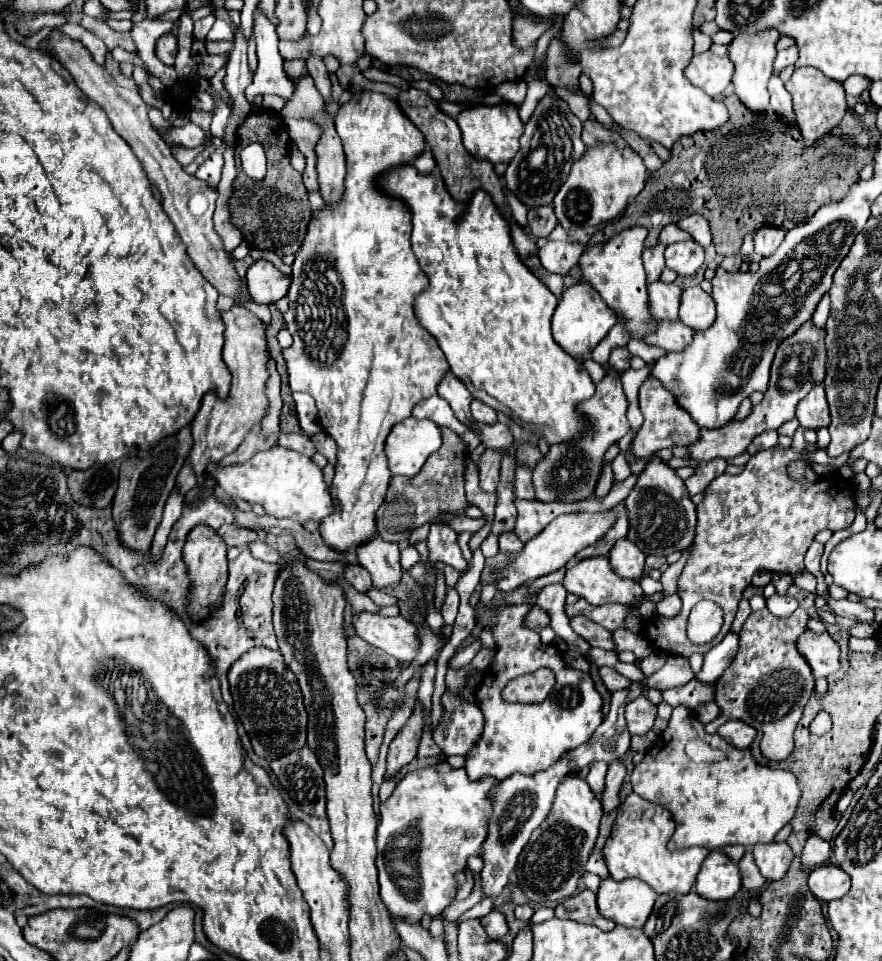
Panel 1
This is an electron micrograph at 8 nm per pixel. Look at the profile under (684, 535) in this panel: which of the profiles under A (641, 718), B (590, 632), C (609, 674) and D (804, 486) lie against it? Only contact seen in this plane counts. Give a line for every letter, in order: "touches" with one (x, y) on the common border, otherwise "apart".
A: apart
B: apart
C: apart
D: touches (695, 527)

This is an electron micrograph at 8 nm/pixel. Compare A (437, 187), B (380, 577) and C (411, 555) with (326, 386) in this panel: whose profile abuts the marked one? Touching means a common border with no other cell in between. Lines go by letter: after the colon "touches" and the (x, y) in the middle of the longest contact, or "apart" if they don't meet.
A: touches (415, 258)
B: touches (364, 540)
C: apart

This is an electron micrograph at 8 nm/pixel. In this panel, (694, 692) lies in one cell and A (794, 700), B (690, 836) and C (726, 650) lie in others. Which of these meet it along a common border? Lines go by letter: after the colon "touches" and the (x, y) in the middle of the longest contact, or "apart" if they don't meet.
A: touches (713, 691)
B: touches (684, 705)
C: touches (703, 683)

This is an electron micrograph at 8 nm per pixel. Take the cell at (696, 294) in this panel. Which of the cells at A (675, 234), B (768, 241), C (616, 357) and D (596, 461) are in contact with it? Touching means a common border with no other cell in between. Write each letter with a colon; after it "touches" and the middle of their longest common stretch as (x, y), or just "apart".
A: apart
B: apart
C: apart
D: apart

